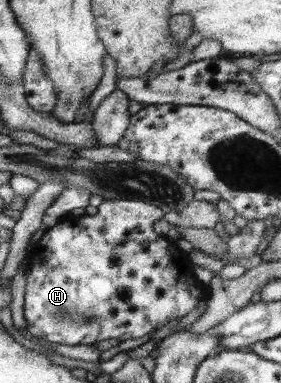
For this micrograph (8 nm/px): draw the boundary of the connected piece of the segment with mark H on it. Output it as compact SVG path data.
M126 198L103 200L97 208L98 213L95 215L79 212L63 218L54 226L48 228L42 235L41 241L34 243L33 249L28 253L26 260L29 272L25 281L23 312L27 330L37 338L53 343L63 343L63 345L93 345L99 343L99 341L105 341L105 339L119 339L121 342L126 339L137 339L137 337L143 337L143 335L153 331L157 326L163 327L174 319L181 319L206 298L207 287L194 277L194 265L189 255L182 252L174 241L168 237L161 237L153 230L155 221L164 217L163 210L146 201Z

